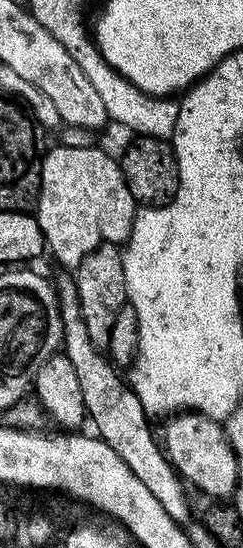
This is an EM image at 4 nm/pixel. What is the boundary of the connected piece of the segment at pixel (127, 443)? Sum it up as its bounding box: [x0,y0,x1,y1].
[58,276,190,524]

